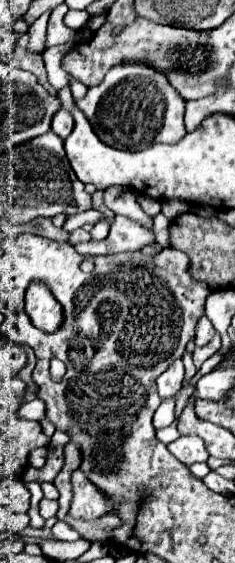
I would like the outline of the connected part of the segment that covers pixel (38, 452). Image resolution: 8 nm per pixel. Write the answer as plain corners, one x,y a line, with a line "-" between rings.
42,446
42,448
34,448
30,454
28,454
28,464
32,468
42,468
46,464
46,456
48,456
48,450

